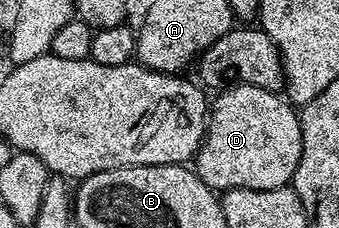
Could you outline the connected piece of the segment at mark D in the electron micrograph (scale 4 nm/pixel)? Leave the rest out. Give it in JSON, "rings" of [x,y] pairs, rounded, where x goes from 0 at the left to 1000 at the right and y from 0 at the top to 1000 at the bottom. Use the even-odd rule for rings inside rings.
{"rings":[[[705,364],[699,382],[676,382],[652,395],[640,434],[628,430],[619,452],[614,491],[614,575],[602,588],[602,610],[590,623],[590,649],[578,662],[572,702],[572,746],[590,789],[611,820],[622,820],[640,846],[687,838],[711,820],[714,829],[820,829],[823,820],[847,820],[861,798],[867,759],[879,741],[879,706],[891,689],[891,566],[885,561],[885,509],[876,474],[835,412],[811,399],[788,399],[785,390],[761,390],[749,373],[726,373]]]}

